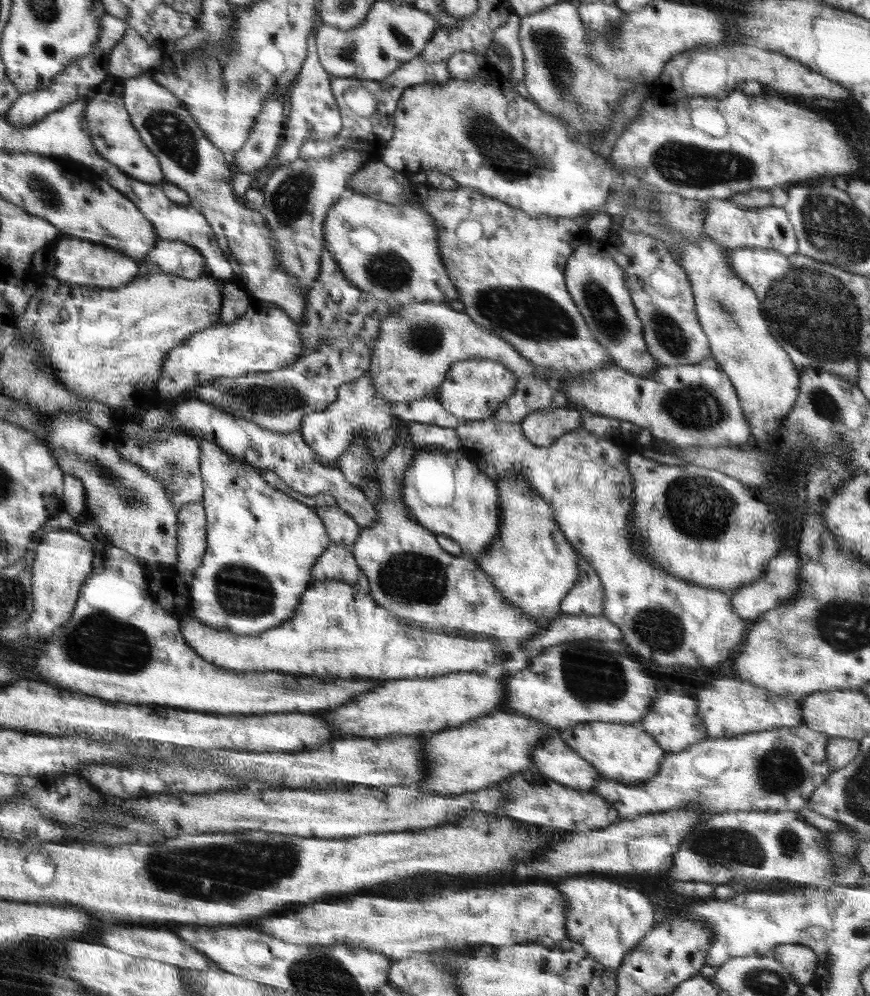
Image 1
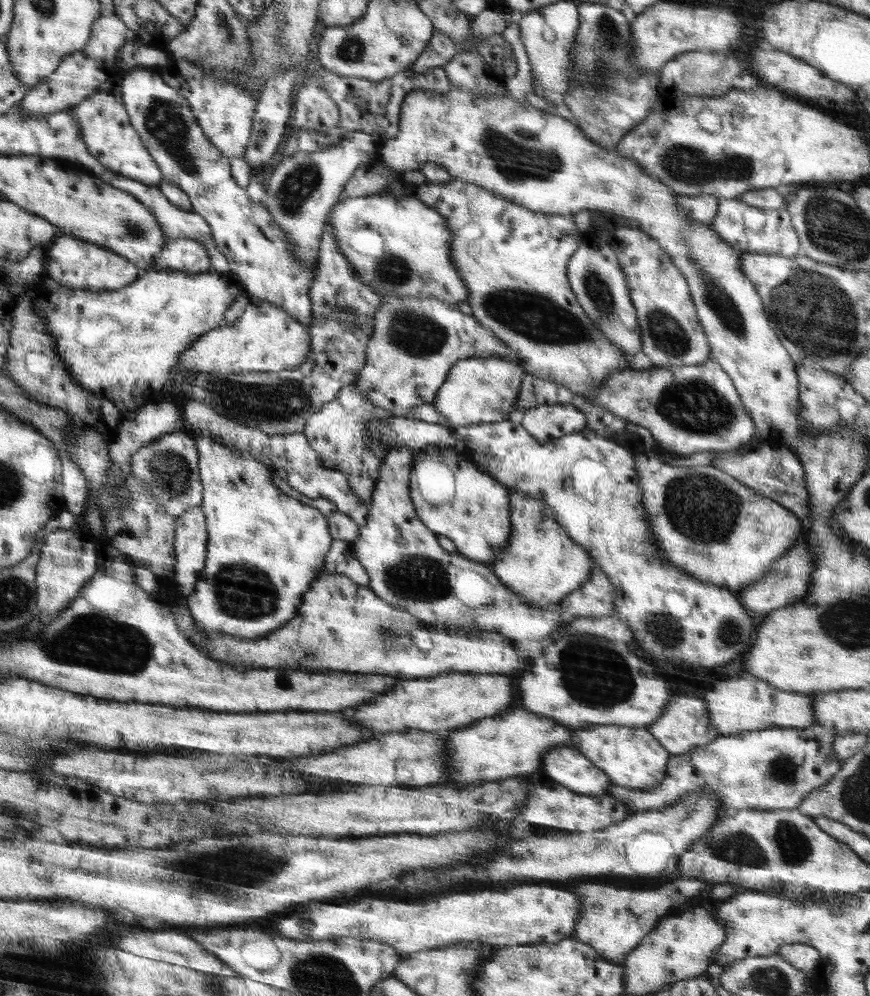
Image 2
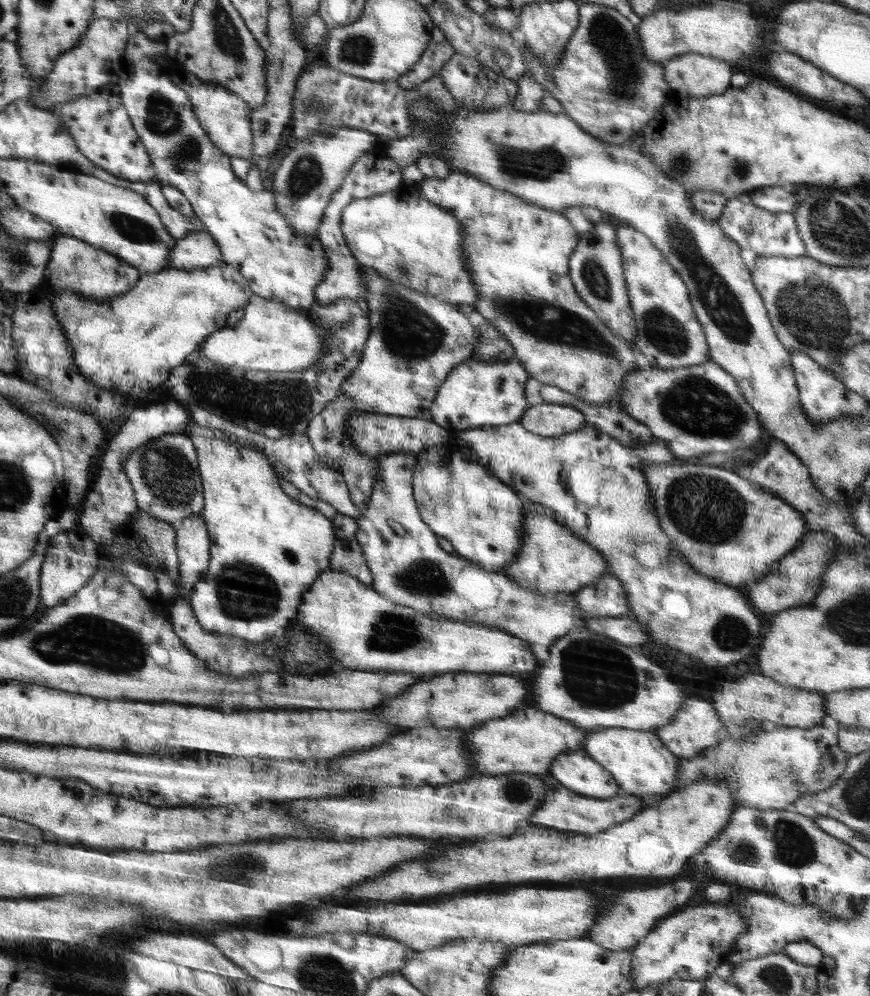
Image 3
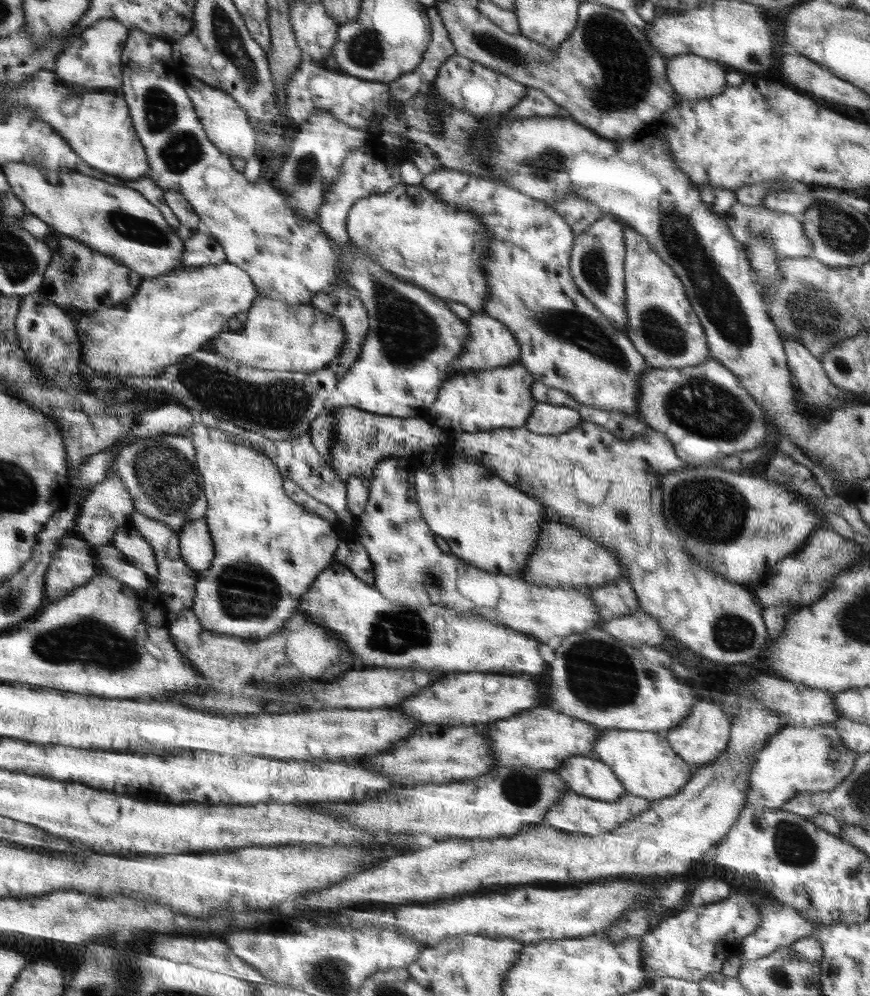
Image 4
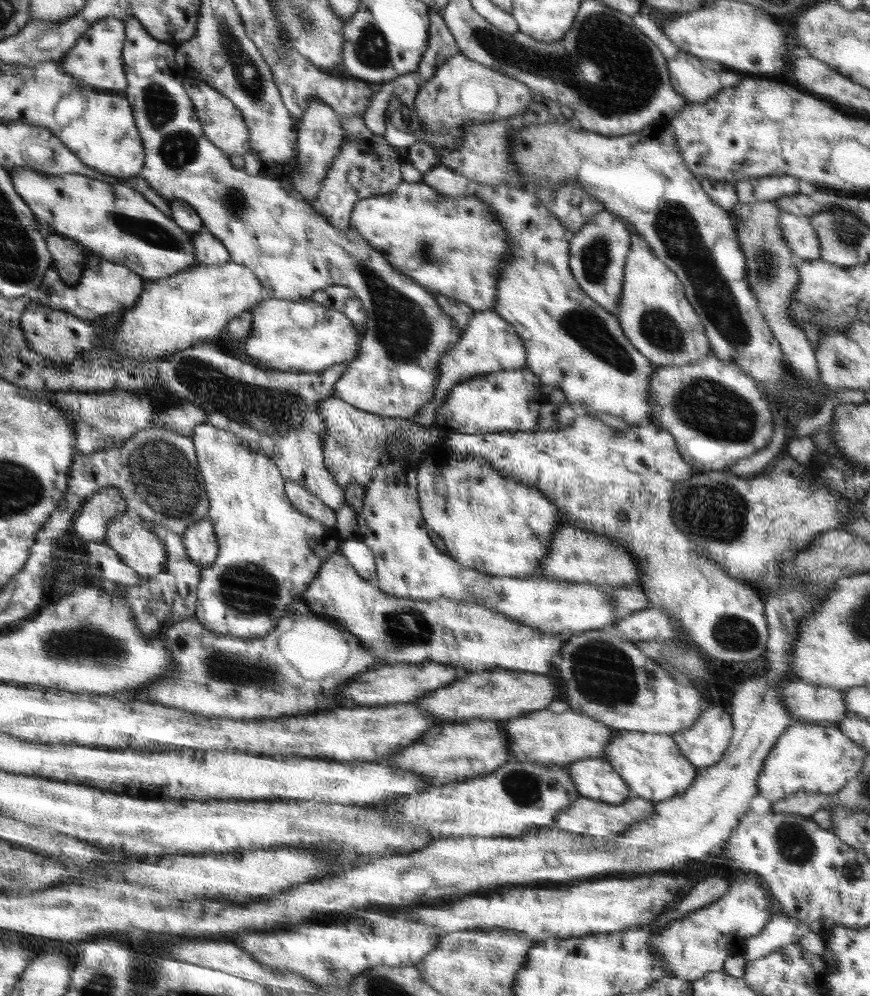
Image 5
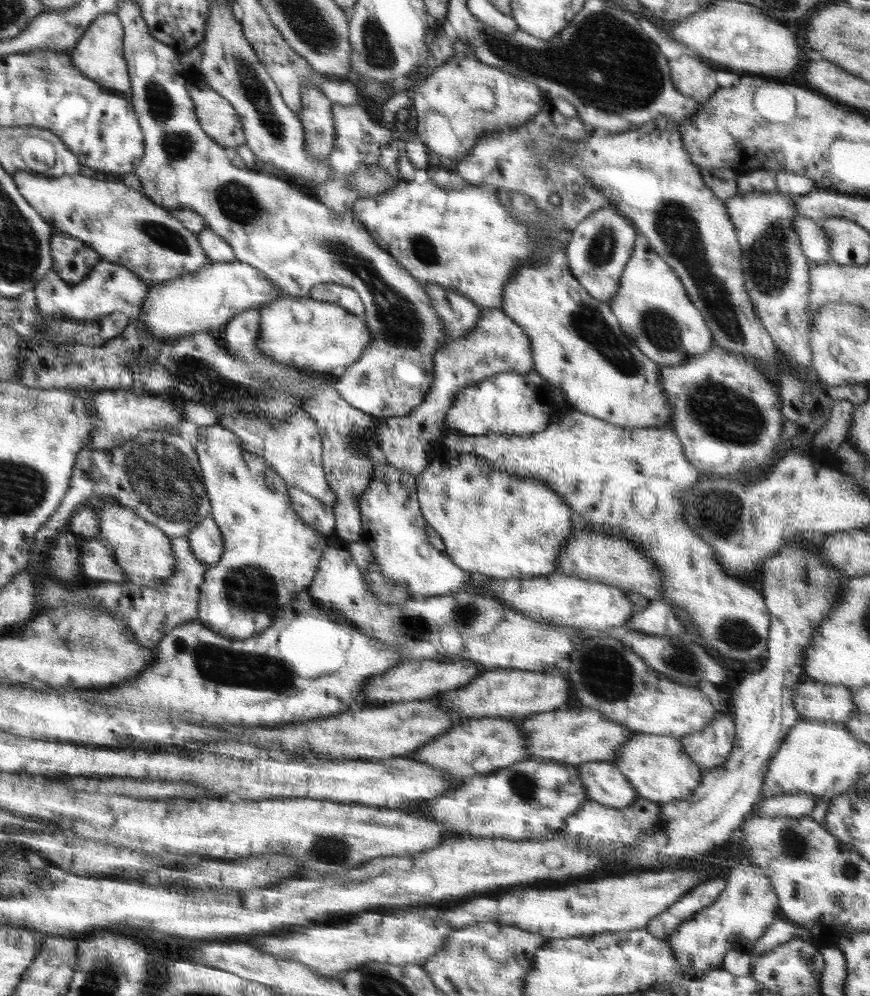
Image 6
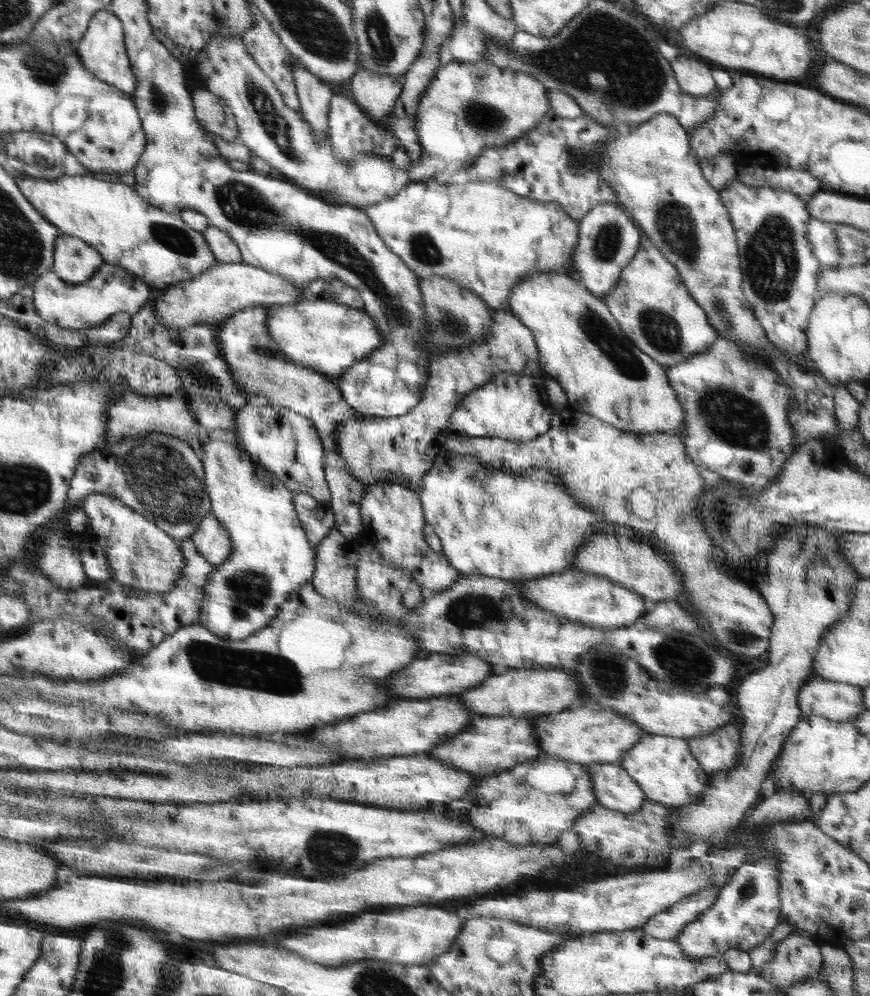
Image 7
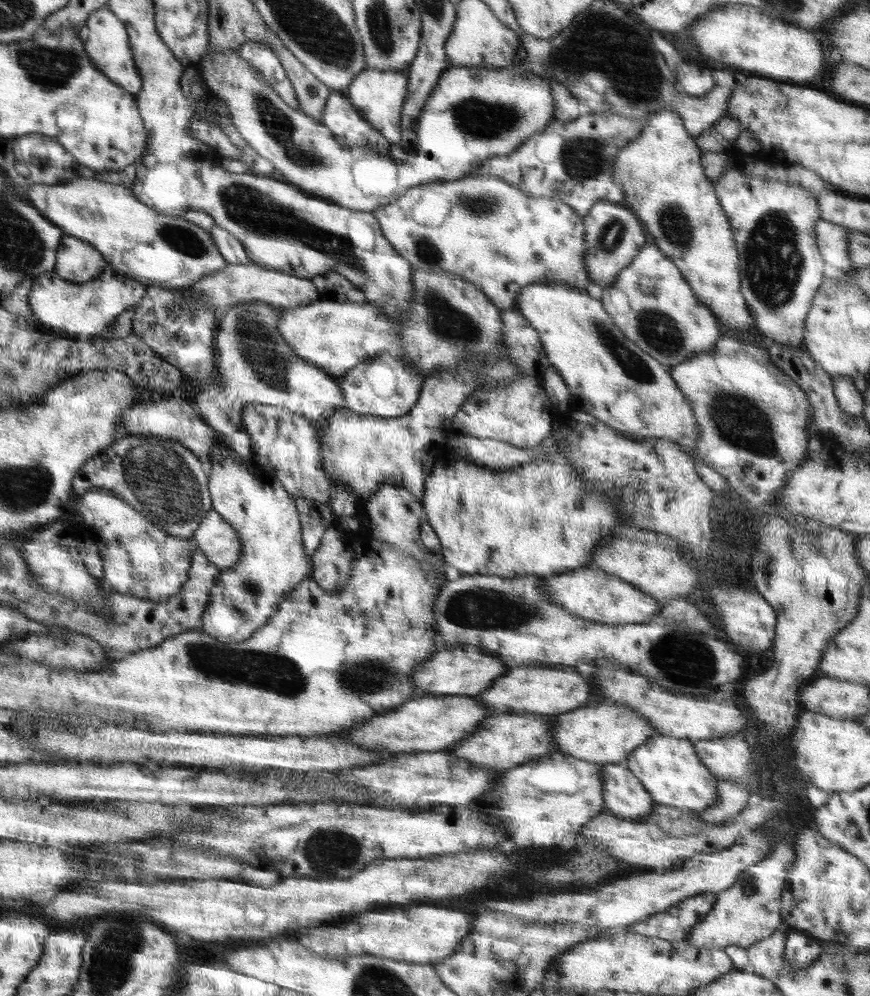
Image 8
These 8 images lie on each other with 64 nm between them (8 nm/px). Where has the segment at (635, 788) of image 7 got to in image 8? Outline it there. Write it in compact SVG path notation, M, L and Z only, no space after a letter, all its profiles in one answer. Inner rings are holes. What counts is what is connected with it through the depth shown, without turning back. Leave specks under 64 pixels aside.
M606 763L602 767L603 799L608 812L630 821L643 820L653 812L655 800L624 763Z

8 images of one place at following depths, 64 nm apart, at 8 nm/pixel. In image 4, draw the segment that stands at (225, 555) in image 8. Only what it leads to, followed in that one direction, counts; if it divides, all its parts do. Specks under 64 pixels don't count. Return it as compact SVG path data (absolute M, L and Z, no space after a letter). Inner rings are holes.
M205 519L192 520L188 522L186 526L182 527L178 531L179 536L179 547L182 559L186 561L186 566L194 569L196 572L206 570L214 558L214 541L212 540L212 535L210 534L210 529L208 528L208 523Z

